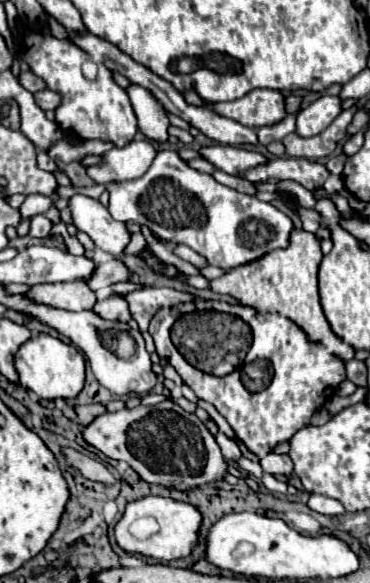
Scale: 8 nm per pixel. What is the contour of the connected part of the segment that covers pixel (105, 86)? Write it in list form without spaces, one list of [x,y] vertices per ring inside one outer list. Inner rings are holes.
[[[27,29],[27,33],[21,33],[21,57],[51,91],[57,91],[63,97],[63,103],[55,109],[55,121],[63,131],[73,131],[79,139],[113,141],[117,147],[127,145],[135,137],[137,119],[125,89],[115,83],[113,73],[103,67],[103,63],[99,63],[95,79],[85,79],[81,65],[89,55],[71,43],[71,39],[55,39],[49,33]]]

